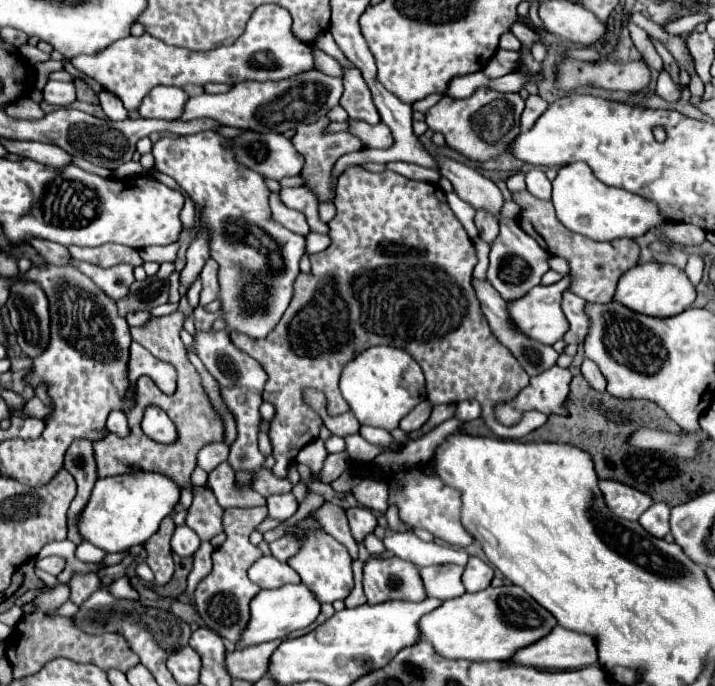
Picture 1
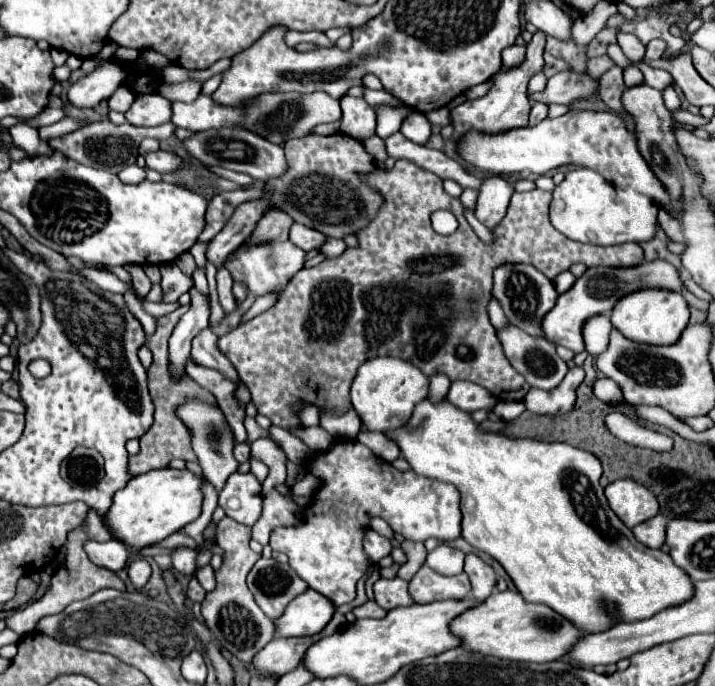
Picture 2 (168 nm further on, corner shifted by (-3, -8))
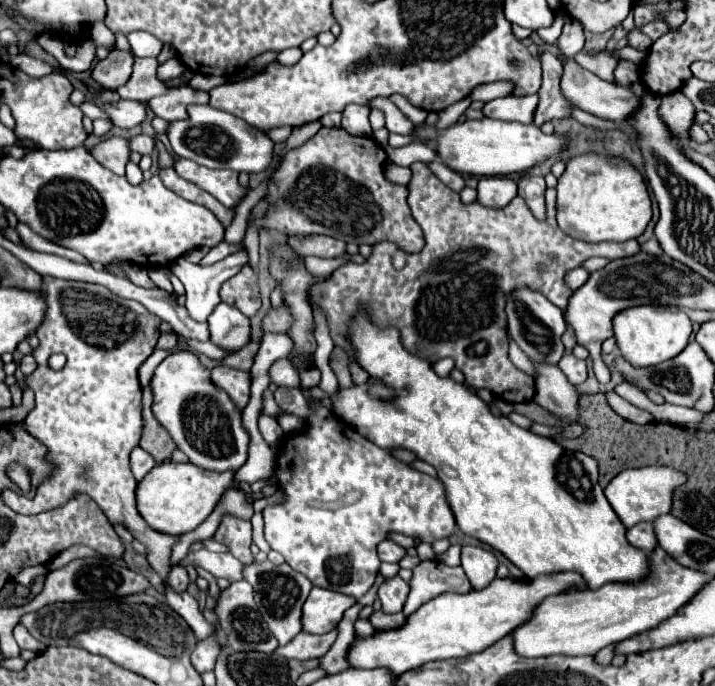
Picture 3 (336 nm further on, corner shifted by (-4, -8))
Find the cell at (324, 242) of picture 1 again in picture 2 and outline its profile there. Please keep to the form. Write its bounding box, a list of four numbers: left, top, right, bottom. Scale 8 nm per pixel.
[320,238,346,258]

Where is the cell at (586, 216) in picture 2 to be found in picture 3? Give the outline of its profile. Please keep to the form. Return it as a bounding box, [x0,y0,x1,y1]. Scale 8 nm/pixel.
[557,154,651,242]

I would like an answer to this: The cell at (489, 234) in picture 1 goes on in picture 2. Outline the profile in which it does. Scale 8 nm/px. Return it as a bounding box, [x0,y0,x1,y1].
[476,176,514,228]

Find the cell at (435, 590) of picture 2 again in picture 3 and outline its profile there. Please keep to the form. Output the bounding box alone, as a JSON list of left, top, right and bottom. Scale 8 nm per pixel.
[403,560,471,616]

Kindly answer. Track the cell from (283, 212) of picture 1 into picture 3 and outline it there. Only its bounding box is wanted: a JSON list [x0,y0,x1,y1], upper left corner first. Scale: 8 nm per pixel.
[289,236,345,258]

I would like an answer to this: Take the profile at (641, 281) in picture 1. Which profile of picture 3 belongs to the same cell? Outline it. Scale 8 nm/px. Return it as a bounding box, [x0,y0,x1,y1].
[613,306,691,366]

